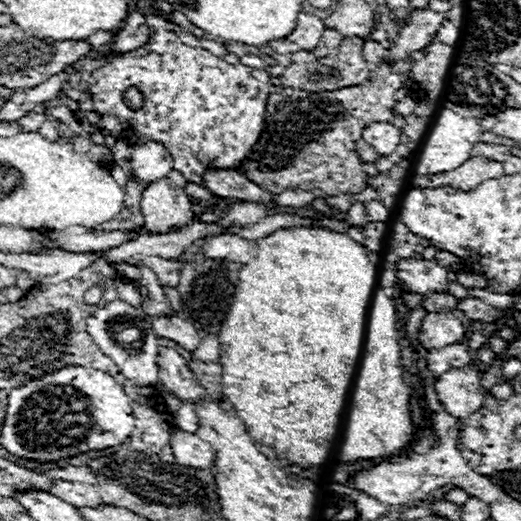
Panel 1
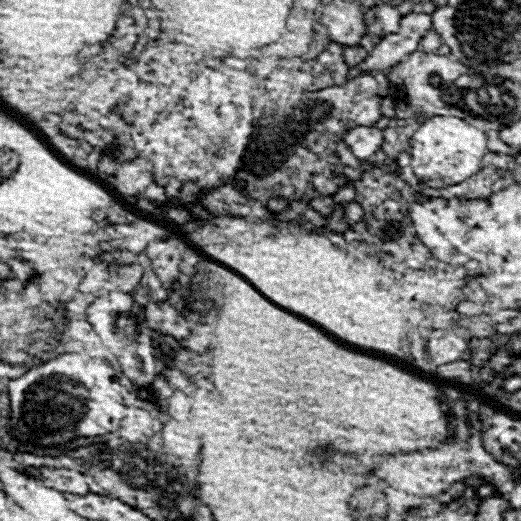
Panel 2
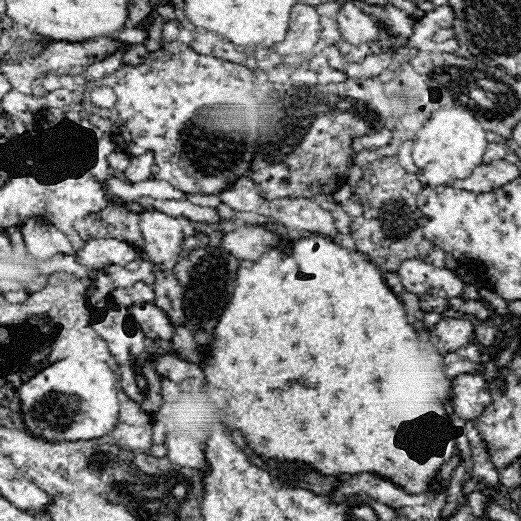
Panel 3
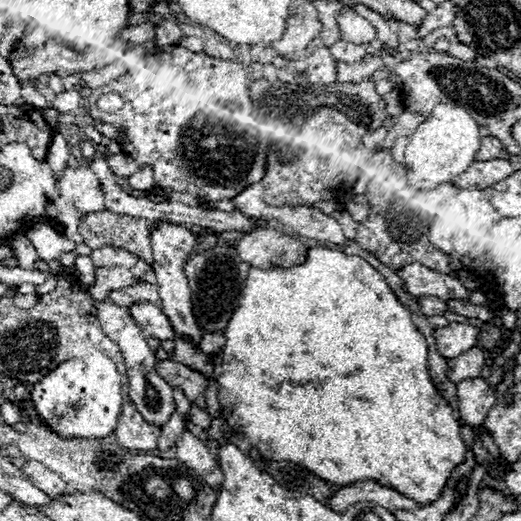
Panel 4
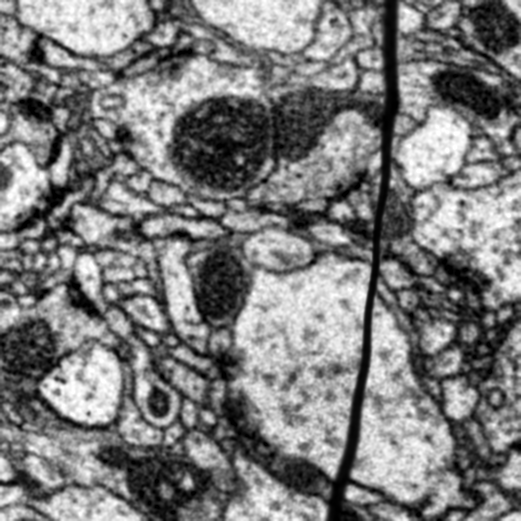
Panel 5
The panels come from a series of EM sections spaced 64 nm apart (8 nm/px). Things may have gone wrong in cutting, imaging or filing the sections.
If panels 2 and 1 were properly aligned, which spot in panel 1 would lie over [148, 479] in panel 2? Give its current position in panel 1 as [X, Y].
[161, 489]

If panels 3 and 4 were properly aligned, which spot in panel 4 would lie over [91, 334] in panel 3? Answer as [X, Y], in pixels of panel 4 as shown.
[97, 337]

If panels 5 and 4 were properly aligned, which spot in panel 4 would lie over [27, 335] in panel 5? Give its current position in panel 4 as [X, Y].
[29, 338]

